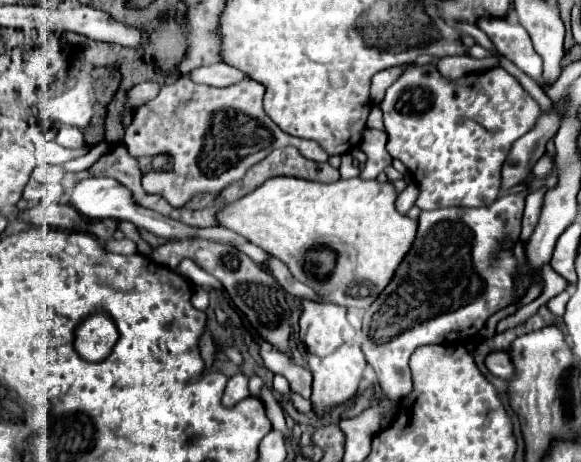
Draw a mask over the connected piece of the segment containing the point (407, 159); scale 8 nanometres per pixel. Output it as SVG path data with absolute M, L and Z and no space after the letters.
M434 64L406 66L402 76L386 90L380 102L384 112L384 128L388 134L386 152L400 160L414 176L420 194L414 202L420 210L450 208L450 206L488 206L496 200L500 190L500 168L514 140L524 136L540 114L538 102L520 86L520 82L504 68L496 66L486 72L474 72L460 80L444 78Z

